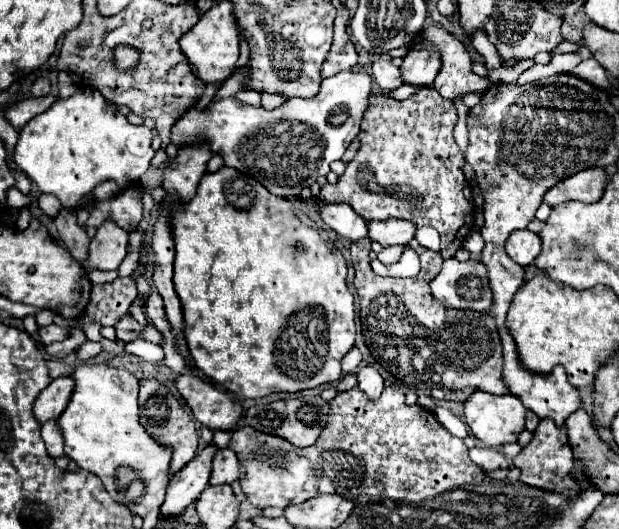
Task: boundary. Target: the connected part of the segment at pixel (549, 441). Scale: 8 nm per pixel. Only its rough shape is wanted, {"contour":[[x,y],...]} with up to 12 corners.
{"contour":[[543,418],[513,458],[521,480],[579,494],[565,426]]}

